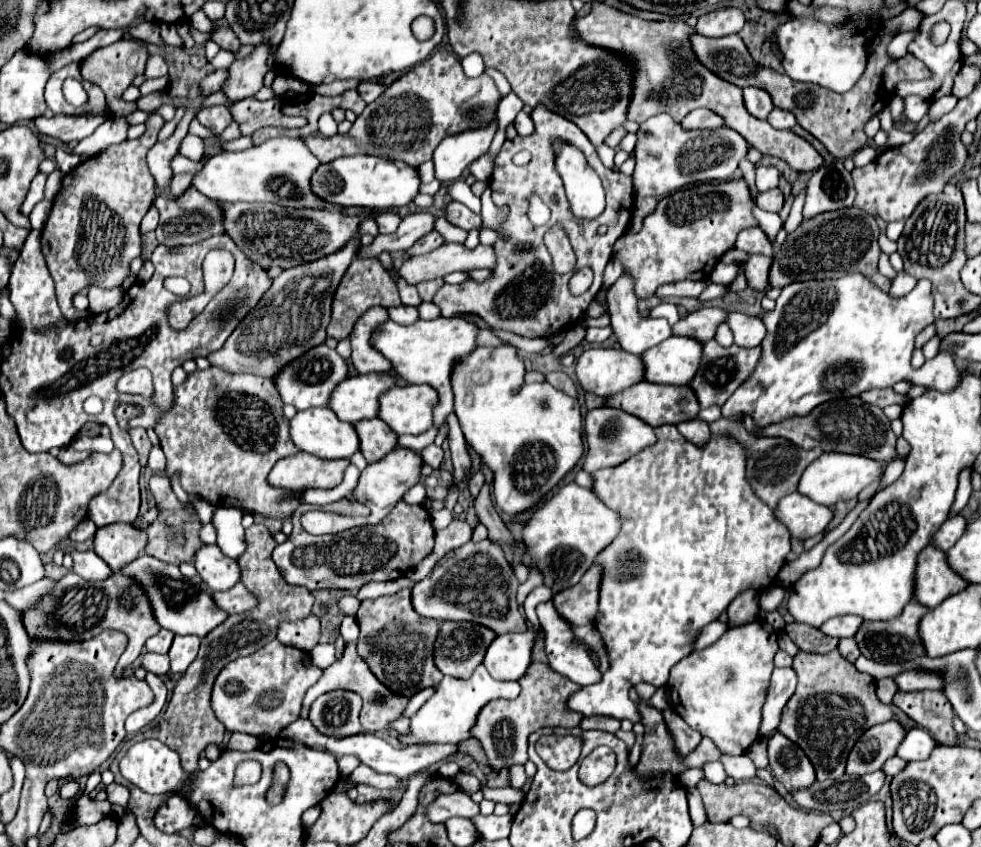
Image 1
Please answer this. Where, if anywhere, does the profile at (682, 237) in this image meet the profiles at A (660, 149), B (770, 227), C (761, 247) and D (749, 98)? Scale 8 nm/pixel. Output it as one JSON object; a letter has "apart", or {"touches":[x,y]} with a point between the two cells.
{"A":{"touches":[696,183]},"B":{"touches":[754,216]},"C":{"touches":[743,230]},"D":"apart"}

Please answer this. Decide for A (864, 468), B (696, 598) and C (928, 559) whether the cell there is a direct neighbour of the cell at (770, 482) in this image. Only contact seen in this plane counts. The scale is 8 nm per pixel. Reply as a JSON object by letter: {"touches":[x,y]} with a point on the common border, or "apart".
{"A":{"touches":[805,468]},"B":{"touches":[745,467]},"C":"apart"}

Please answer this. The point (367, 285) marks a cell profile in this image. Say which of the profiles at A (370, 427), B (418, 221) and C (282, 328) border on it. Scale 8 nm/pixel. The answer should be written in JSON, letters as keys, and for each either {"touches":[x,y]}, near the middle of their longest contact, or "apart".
{"A":"apart","B":{"touches":[366,258]},"C":{"touches":[333,296]}}

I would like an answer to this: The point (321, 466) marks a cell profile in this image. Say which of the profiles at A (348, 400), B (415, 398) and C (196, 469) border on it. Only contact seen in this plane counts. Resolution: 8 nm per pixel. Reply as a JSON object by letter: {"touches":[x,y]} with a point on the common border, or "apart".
{"A":"apart","B":"apart","C":{"touches":[270,470]}}

